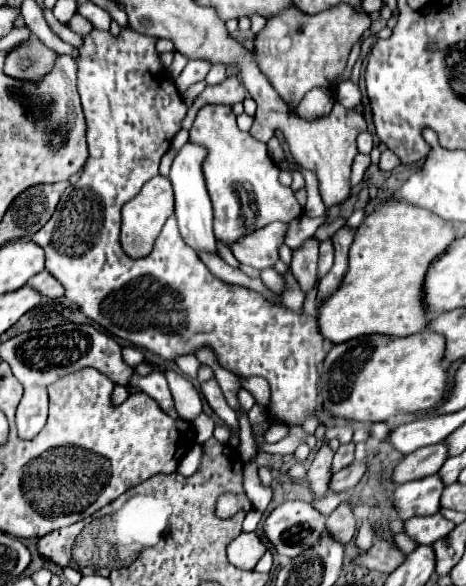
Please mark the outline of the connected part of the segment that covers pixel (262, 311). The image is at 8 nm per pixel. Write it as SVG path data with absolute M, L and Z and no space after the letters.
M127 25L121 27L117 37L113 37L109 31L93 27L91 35L83 35L83 43L75 47L79 95L87 119L89 157L83 165L81 177L63 191L53 217L33 235L33 241L45 249L45 269L65 287L65 297L77 303L79 309L103 329L109 331L111 325L111 331L117 331L115 335L157 355L163 361L175 361L179 355L195 355L201 347L209 347L217 355L223 369L229 369L243 379L263 377L269 381L273 391L269 417L285 425L301 425L305 415L315 409L319 363L325 359L315 321L317 287L305 297L305 313L295 315L287 307L273 305L247 287L229 285L217 279L195 255L195 251L183 243L174 215L165 223L149 255L133 259L121 249L121 207L139 193L145 181L159 173L159 161L171 147L171 141L181 129L181 121L187 113L187 105L171 81L171 75L163 67L155 43L157 37L137 33L131 29L131 25Z

